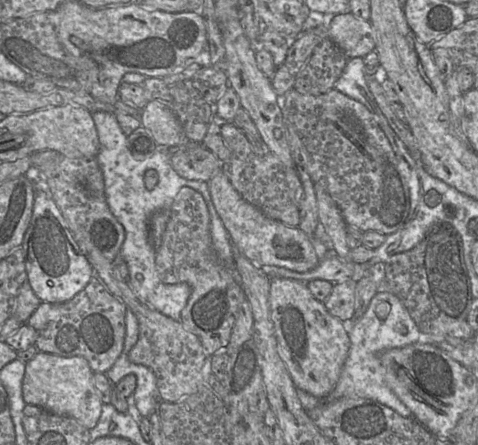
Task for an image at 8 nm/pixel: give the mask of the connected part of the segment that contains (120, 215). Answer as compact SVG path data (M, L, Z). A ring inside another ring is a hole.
M103 111L93 112L91 115L99 139L99 151L95 158L103 173L105 195L109 209L125 230L125 239L121 246L119 256L128 266L129 277L127 284L135 296L141 302L160 313L173 320L180 321L181 312L187 304L191 294L191 288L184 282L164 284L160 281L155 265L157 249L149 242L149 218L154 212L170 210L175 196L185 186L196 190L203 196L210 215L212 248L220 262L230 265L233 268L233 276L240 283L240 275L234 265L234 245L215 209L208 182L187 180L179 176L170 164L171 154L164 151L169 149L169 146L158 145L152 155L143 160L137 160L127 145L127 136L142 126L137 116L124 113L114 115L110 112ZM150 169L157 172L158 181L152 189L147 189L144 182L144 175Z

